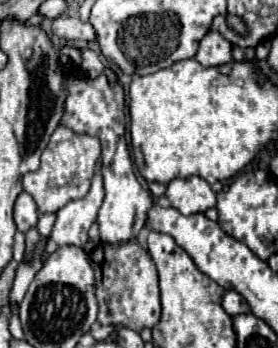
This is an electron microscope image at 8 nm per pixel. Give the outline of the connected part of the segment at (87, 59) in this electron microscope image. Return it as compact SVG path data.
M78 49L82 55L82 65L80 69L88 75L88 77L98 77L98 73L102 73L104 69L104 61L98 57L98 53L94 53L92 49Z

